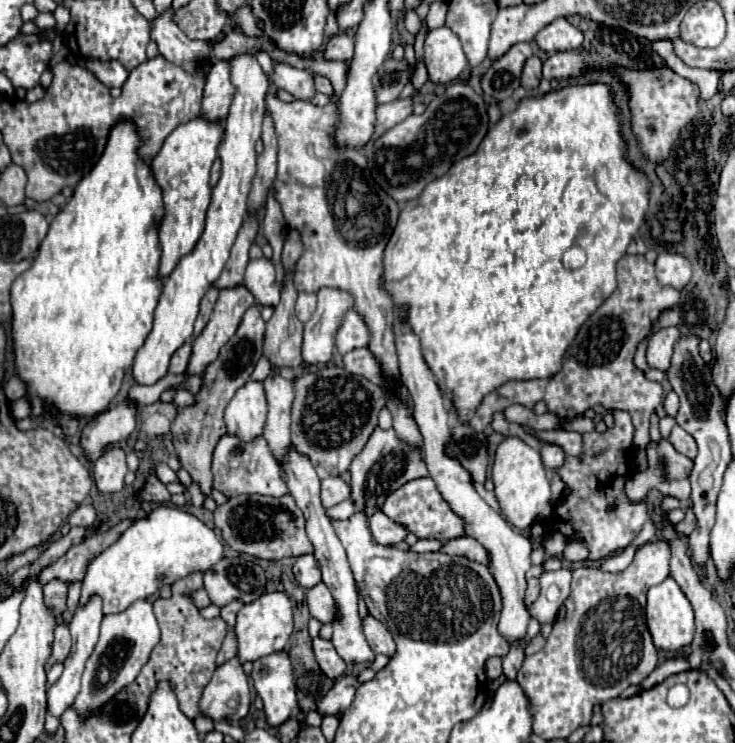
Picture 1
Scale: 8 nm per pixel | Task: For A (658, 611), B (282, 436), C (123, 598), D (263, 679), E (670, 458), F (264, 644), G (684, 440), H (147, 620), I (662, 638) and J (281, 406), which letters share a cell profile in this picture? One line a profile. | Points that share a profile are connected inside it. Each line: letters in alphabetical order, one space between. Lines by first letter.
A I
B J
C
D
E
F
G
H

